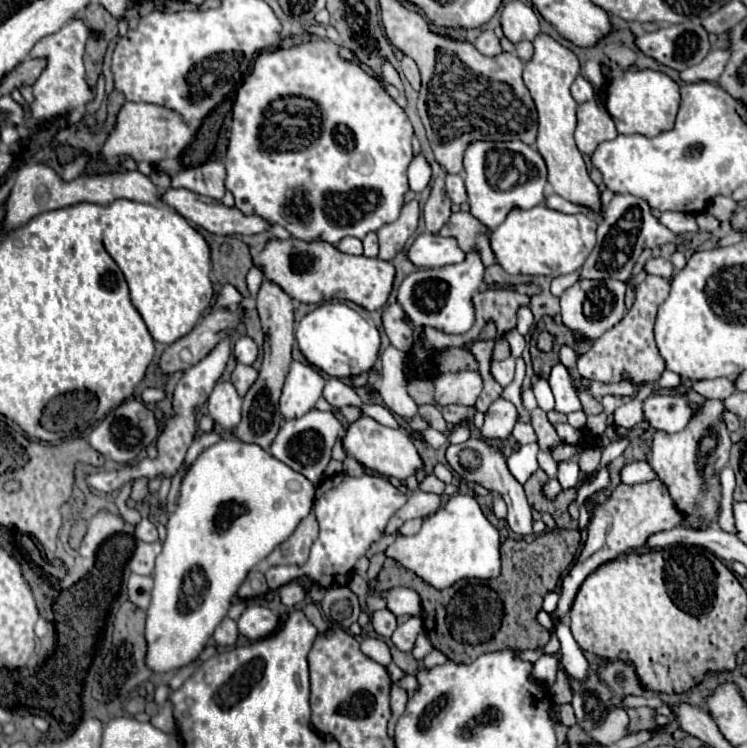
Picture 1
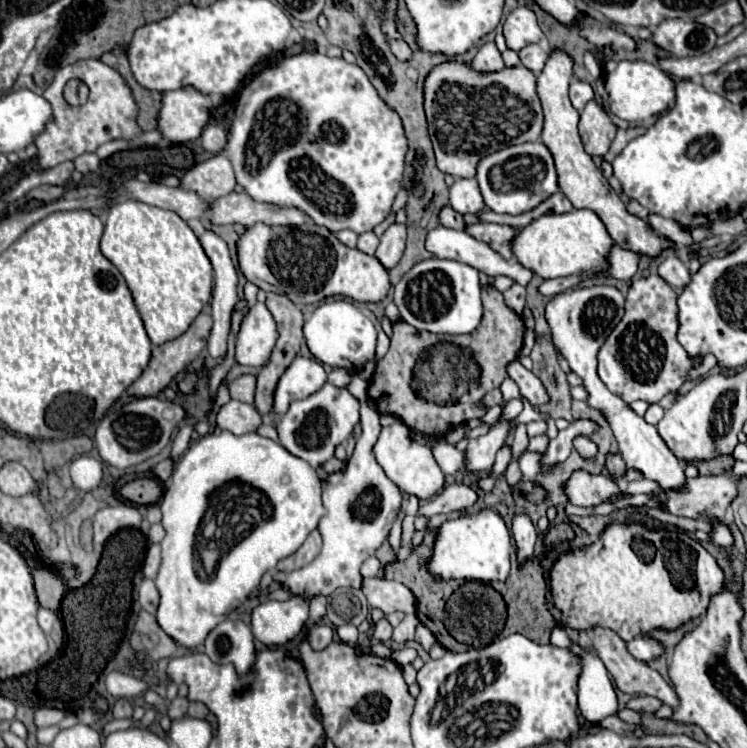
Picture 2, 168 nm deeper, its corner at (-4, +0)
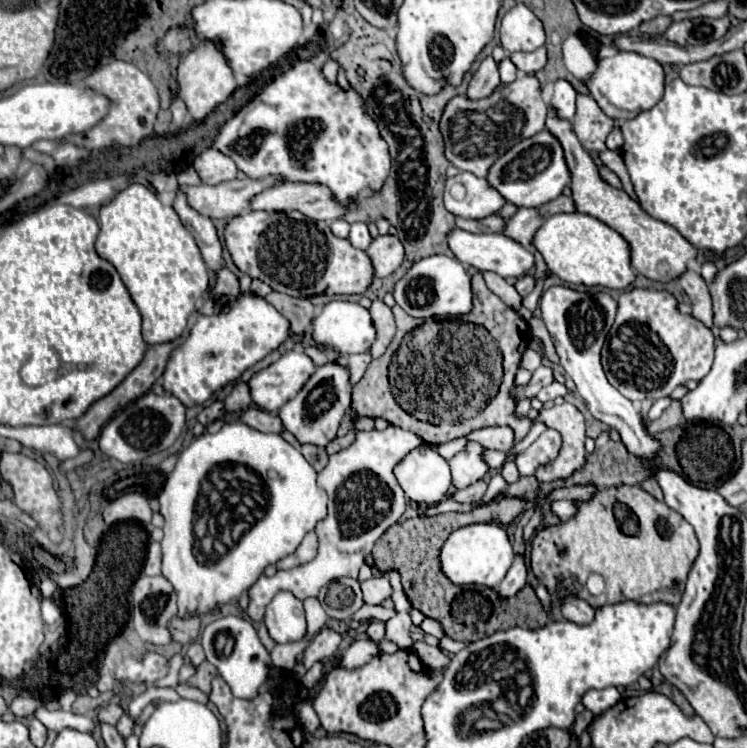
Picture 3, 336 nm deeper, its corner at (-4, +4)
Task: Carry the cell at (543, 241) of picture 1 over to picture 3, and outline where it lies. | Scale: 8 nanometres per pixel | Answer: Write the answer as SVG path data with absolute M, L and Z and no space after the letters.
M570 212L546 218L546 222L534 236L534 248L542 254L548 270L570 284L624 290L634 282L636 276L630 266L628 242L610 226L590 214Z

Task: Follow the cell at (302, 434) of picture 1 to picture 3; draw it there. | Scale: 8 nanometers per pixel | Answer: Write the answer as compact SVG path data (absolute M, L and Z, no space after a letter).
M328 362L314 372L314 376L308 380L302 392L298 392L290 402L286 402L280 408L278 416L284 428L292 432L300 444L326 446L330 440L336 438L338 426L350 408L350 394L352 394L352 386L348 382L346 368Z

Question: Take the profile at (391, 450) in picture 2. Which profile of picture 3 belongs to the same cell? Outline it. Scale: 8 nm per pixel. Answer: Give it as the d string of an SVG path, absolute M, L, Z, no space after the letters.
M426 442L394 466L394 476L406 496L418 504L438 504L450 488L450 468L446 460Z

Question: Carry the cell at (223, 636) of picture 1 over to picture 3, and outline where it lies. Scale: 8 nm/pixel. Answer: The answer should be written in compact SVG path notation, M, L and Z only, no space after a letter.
M222 616L214 622L210 622L202 632L202 646L206 652L206 660L216 666L218 674L228 682L234 696L238 698L254 698L258 694L258 688L264 684L264 678L270 672L270 654L262 646L258 632L252 628L252 624L240 616Z

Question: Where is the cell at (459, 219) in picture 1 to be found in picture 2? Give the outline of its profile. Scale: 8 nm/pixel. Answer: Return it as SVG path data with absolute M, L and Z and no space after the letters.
M474 224L474 226L466 226L466 232L486 244L490 244L496 252L500 252L503 258L511 260L514 258L511 250L512 240L516 236L516 228L512 226L504 226L504 224Z

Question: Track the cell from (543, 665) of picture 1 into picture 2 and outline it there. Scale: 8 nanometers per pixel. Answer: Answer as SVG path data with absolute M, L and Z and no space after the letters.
M556 622L554 628L552 628L552 638L550 638L550 642L552 642L554 646L568 646L568 644L570 644L570 638L566 636L566 632L560 628L558 622Z

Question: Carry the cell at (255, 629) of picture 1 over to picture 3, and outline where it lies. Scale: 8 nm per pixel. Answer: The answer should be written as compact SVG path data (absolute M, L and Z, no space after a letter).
M278 592L266 606L264 624L272 640L278 644L302 640L306 634L302 600L290 592Z

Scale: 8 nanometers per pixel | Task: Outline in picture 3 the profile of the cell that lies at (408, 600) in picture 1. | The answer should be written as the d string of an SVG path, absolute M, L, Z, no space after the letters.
M384 574L376 576L376 578L368 578L364 580L364 602L366 604L382 604L386 598L392 596L392 586L388 582L388 578Z

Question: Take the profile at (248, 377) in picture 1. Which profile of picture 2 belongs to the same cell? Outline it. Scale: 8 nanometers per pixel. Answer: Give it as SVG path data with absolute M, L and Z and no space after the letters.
M240 376L234 382L228 384L230 396L234 400L254 404L254 392L256 392L256 378L254 376Z

